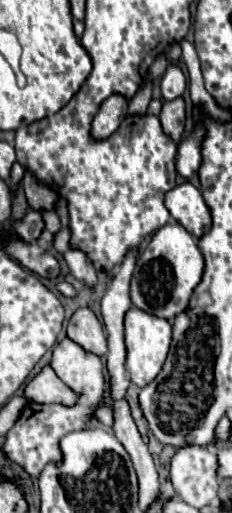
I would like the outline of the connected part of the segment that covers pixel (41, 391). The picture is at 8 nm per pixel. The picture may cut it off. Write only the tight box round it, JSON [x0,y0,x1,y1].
[24,366,80,406]

